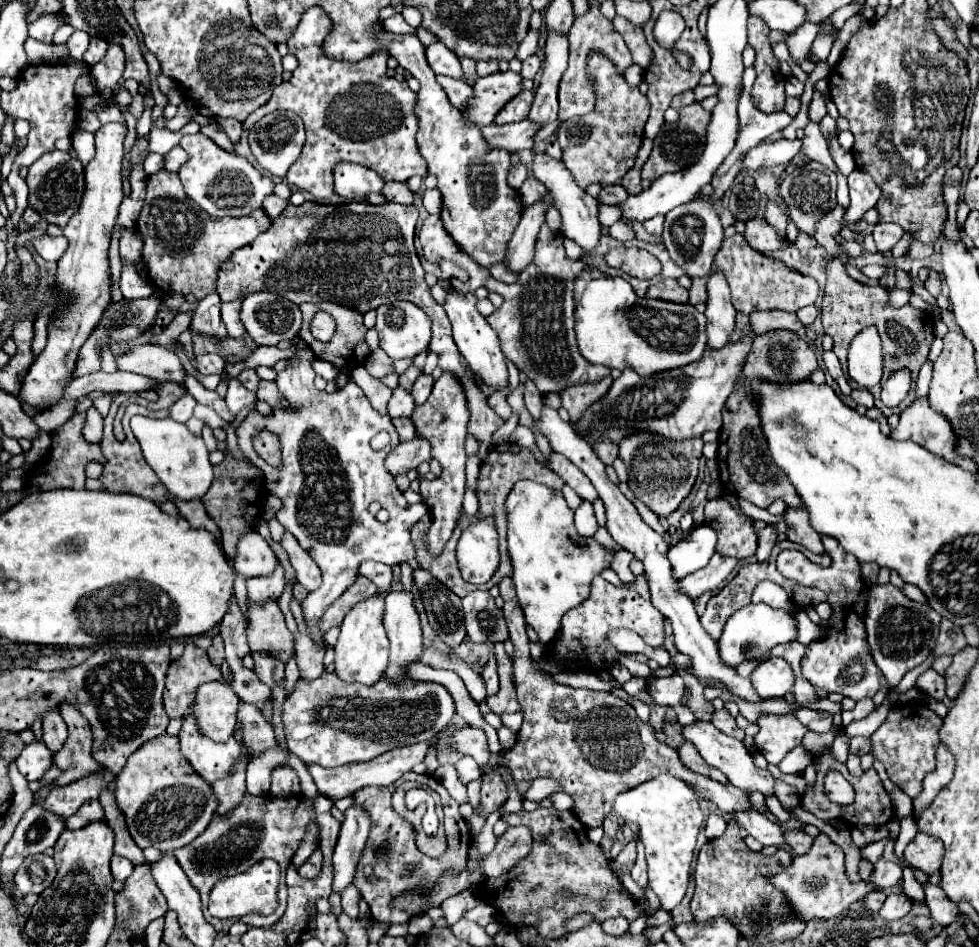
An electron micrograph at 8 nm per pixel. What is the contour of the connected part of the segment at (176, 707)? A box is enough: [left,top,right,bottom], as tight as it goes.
[164,643,222,719]

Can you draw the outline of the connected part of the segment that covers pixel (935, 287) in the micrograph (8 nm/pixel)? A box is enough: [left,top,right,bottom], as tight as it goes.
[924,269,942,297]

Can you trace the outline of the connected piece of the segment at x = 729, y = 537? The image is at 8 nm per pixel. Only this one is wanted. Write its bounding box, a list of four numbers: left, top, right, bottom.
[704,499,758,559]

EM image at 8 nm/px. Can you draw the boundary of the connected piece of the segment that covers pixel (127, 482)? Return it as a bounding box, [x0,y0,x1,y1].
[100,393,168,501]

